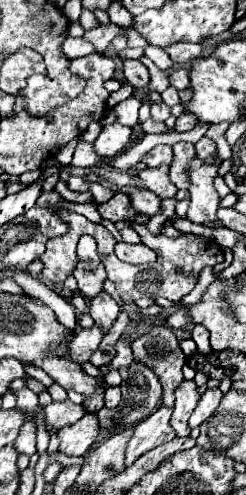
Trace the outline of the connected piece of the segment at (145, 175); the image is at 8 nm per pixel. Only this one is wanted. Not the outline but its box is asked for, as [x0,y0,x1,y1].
[139,165,177,199]

